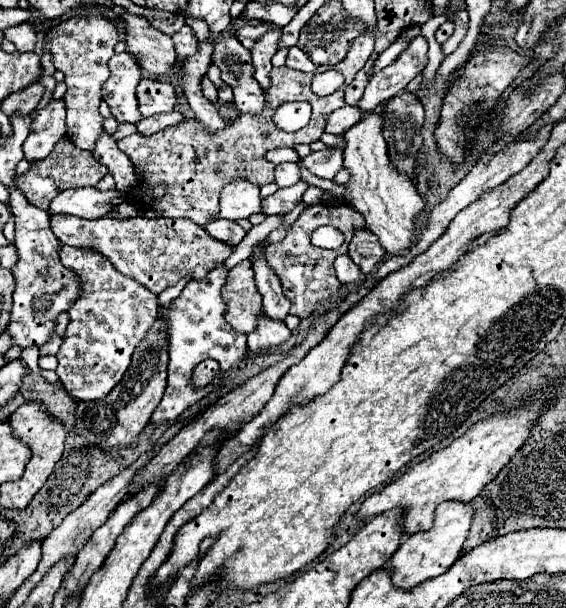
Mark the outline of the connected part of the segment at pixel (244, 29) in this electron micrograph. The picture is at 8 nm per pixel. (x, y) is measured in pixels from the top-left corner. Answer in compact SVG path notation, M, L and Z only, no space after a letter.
M245 24L245 26L241 26L241 28L237 28L235 32L233 32L233 36L237 36L237 38L253 38L253 40L257 40L261 34L265 34L269 28L273 28L273 24L261 24L261 26L249 26L249 24Z

